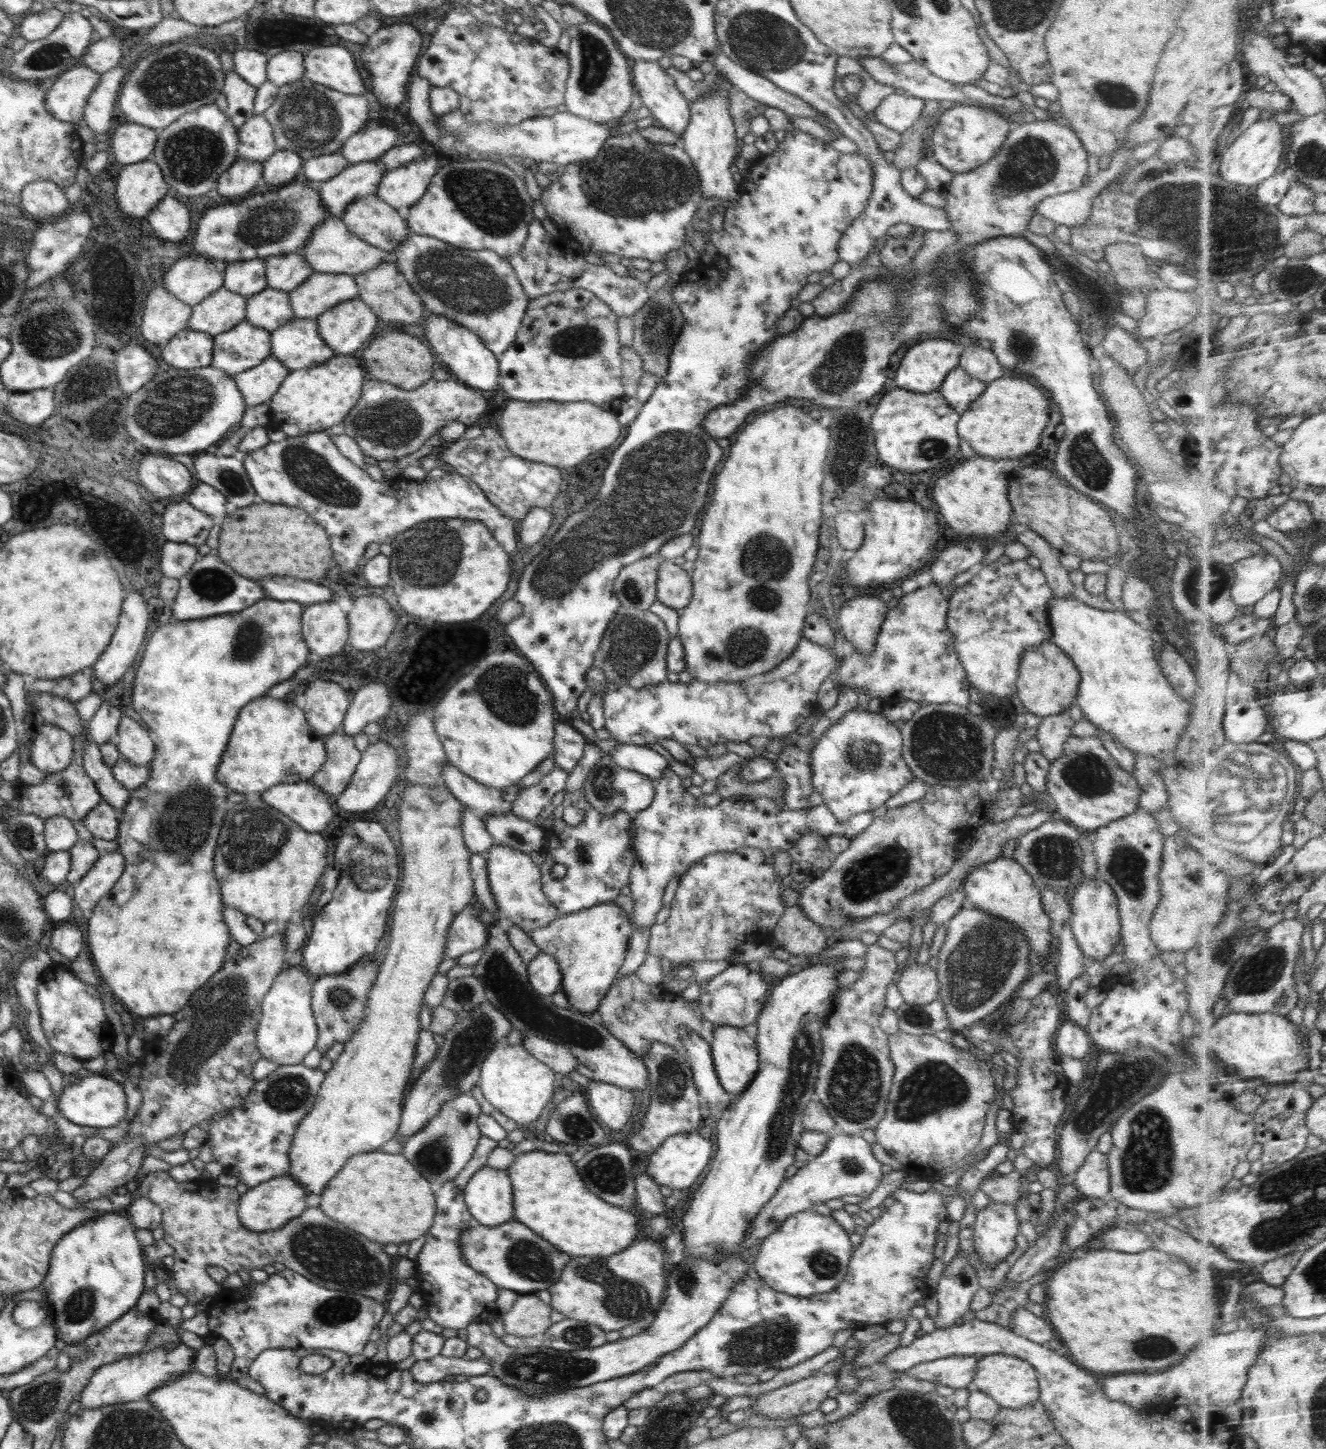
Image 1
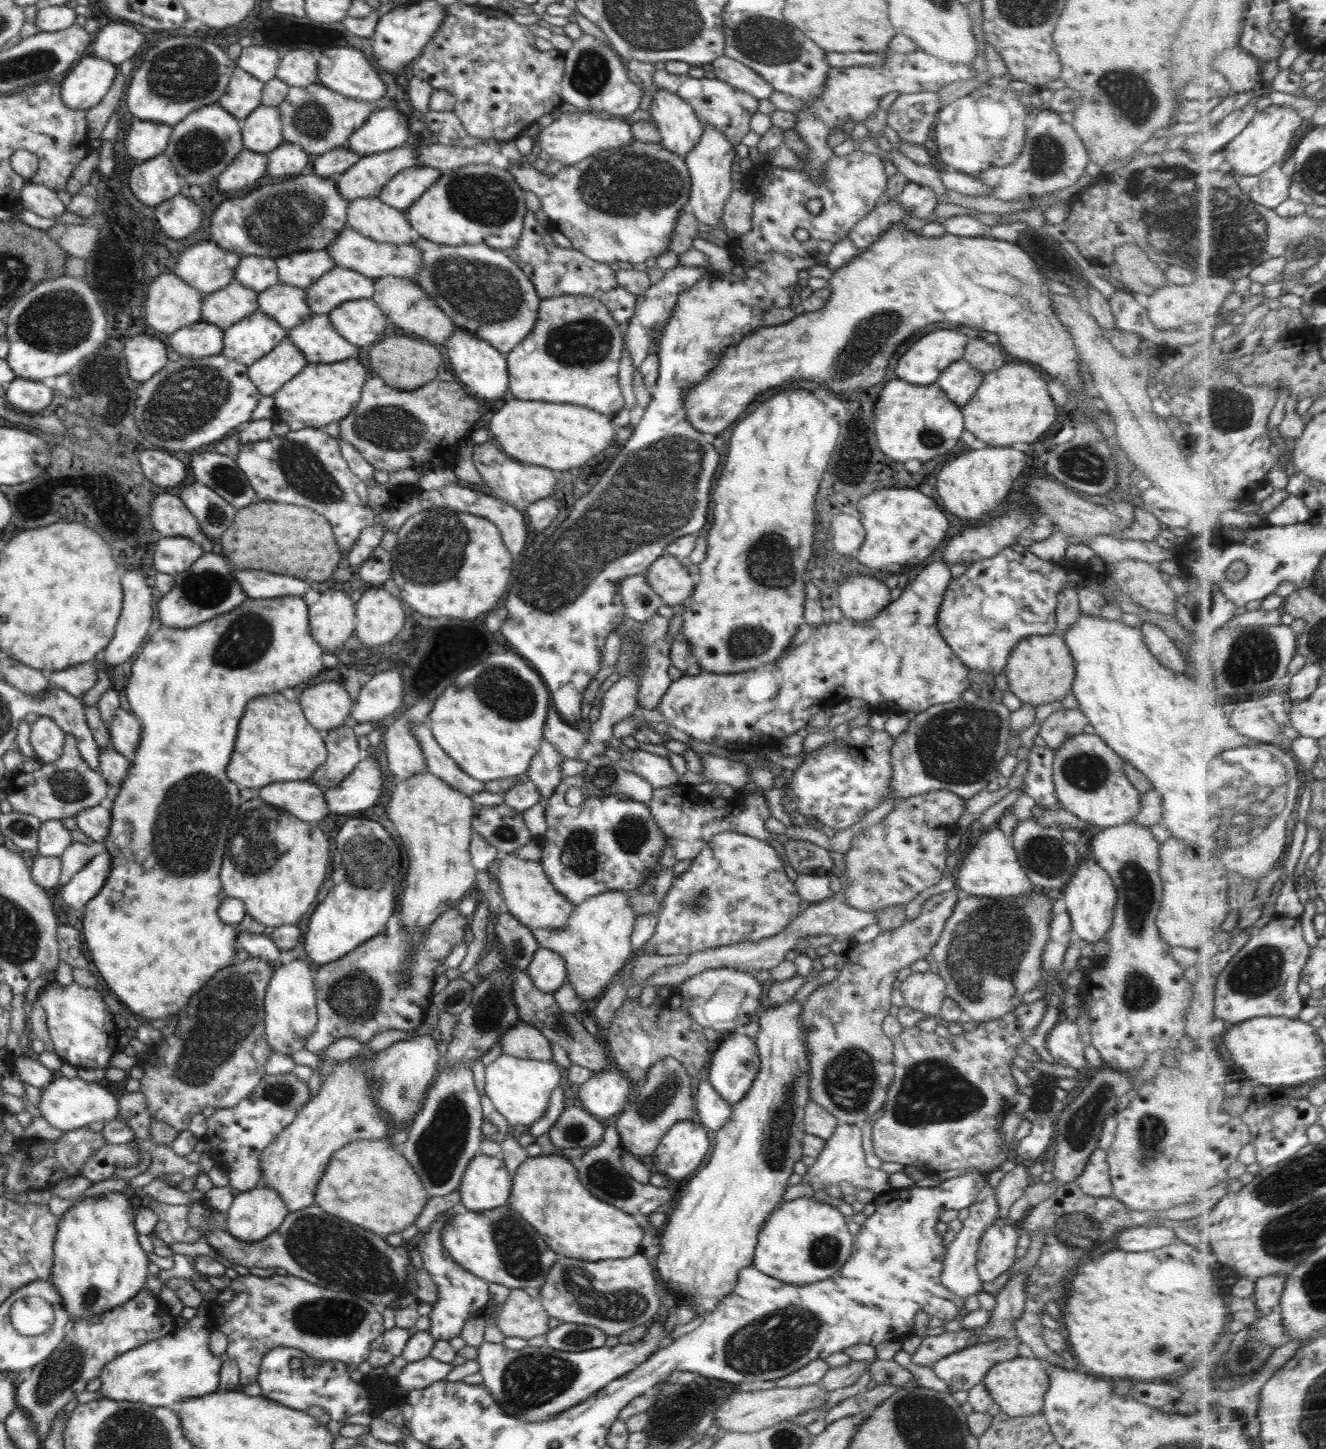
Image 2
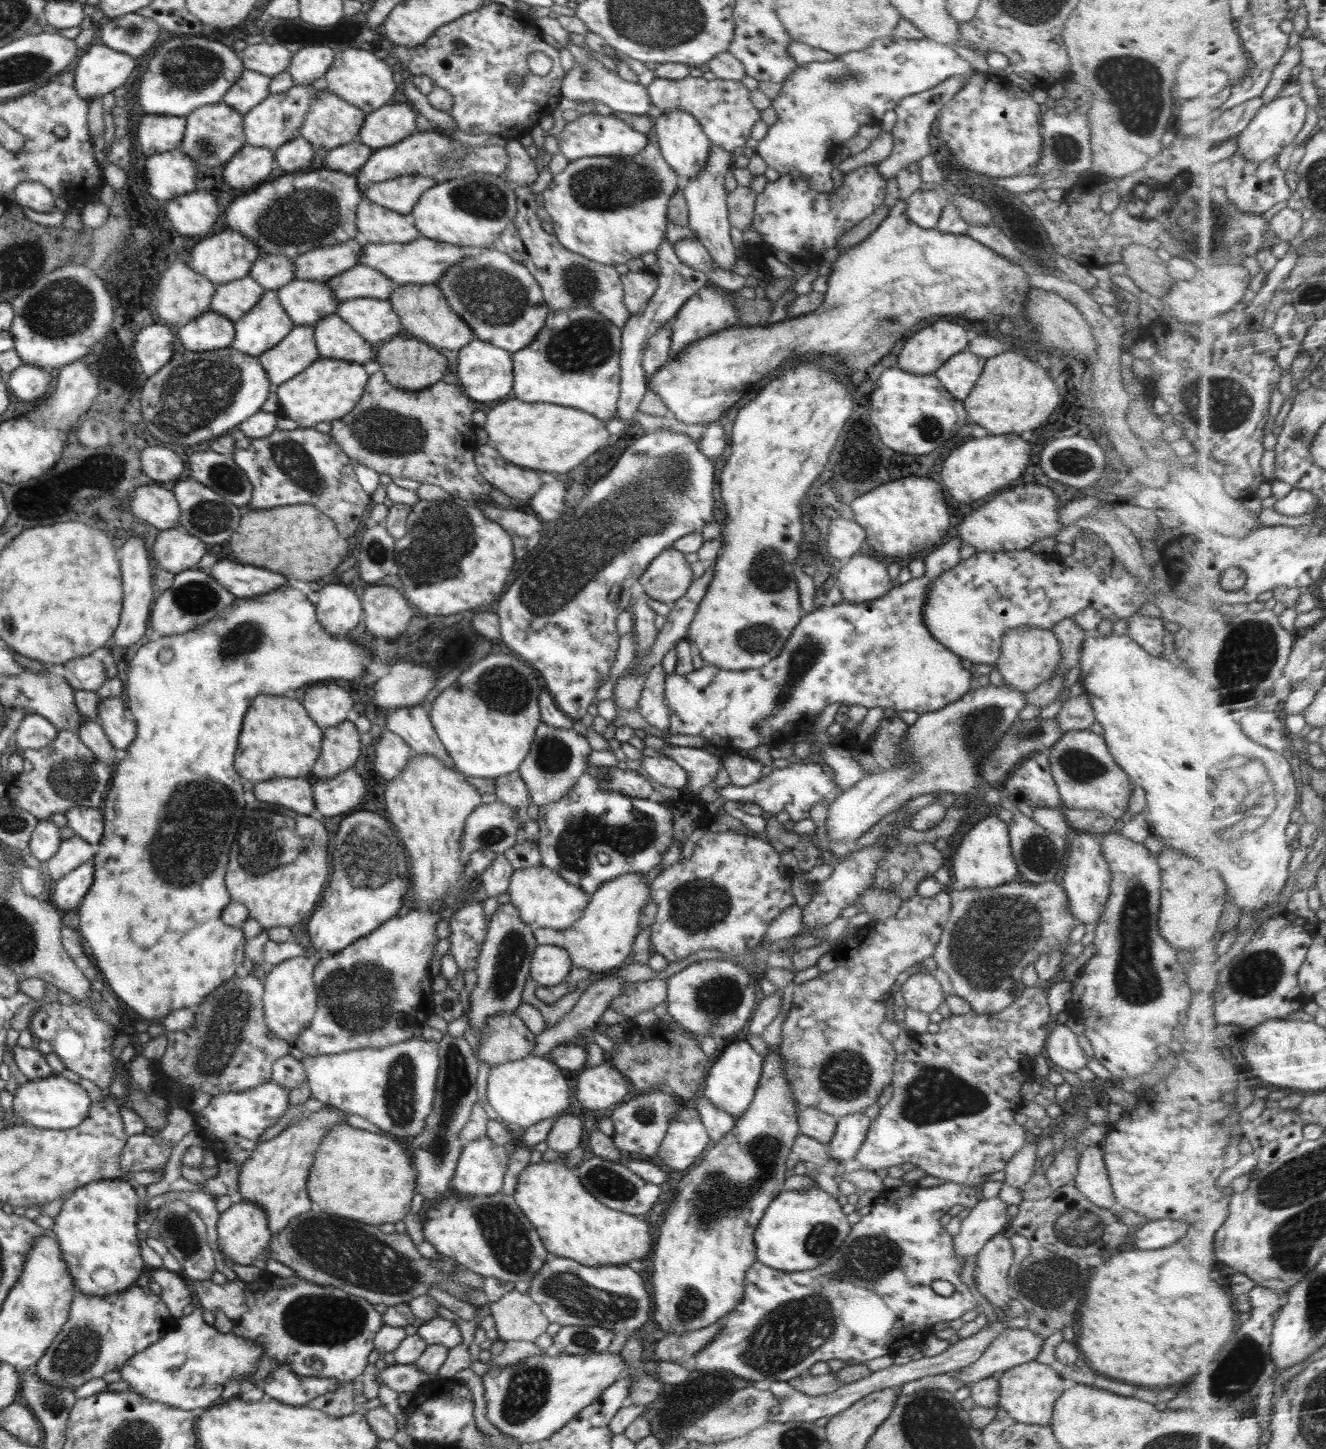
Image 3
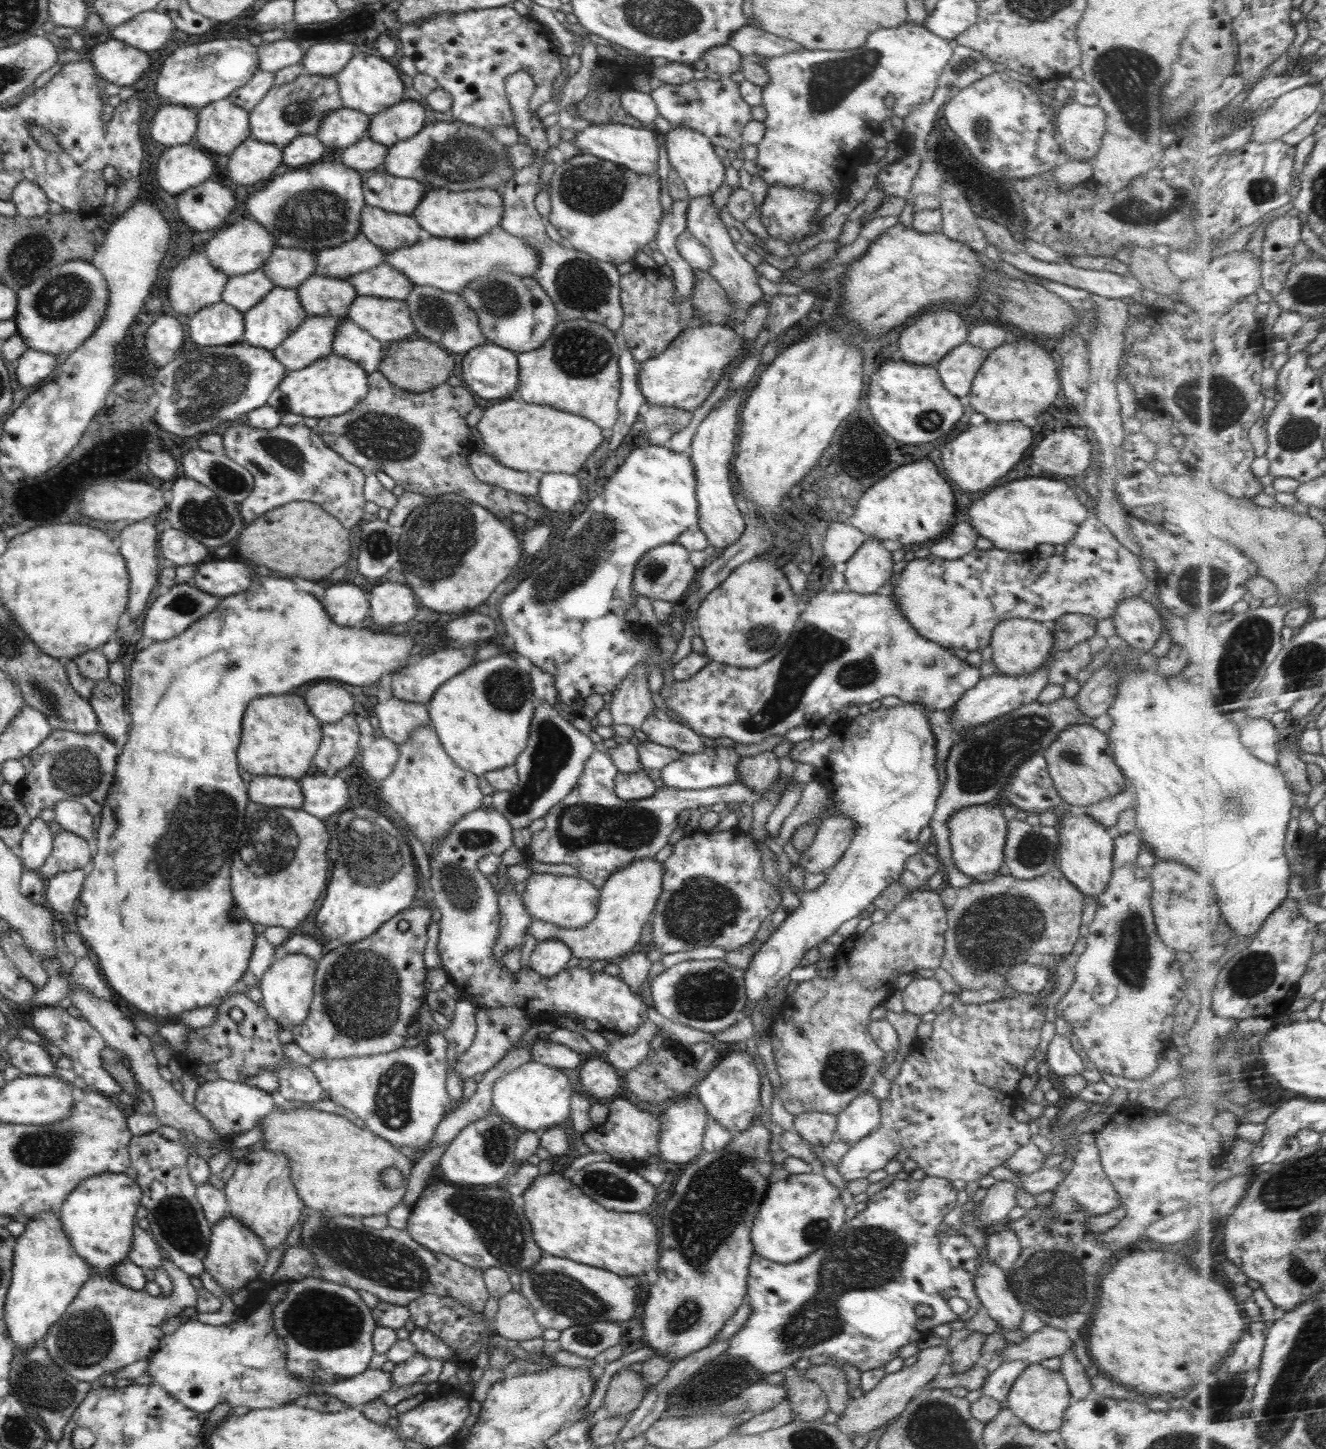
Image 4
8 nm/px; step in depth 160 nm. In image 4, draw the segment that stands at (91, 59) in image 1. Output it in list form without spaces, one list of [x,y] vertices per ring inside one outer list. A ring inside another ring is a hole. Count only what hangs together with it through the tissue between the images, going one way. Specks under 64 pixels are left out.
[[[154,9],[136,14],[110,30],[112,38],[144,52],[160,50],[170,41],[175,26],[167,14]]]

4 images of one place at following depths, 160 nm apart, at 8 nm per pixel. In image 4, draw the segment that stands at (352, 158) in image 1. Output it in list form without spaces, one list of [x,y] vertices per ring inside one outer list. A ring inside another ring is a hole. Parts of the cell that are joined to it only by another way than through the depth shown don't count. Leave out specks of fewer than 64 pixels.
[[[402,100],[370,116],[367,136],[389,147],[420,132],[425,120],[424,107],[418,101]]]

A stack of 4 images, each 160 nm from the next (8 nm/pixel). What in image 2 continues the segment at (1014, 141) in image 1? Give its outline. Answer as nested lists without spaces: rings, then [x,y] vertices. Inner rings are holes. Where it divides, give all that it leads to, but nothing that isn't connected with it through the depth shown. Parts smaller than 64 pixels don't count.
[[[1042,107],[1037,116],[1030,121],[1031,125],[1027,127],[1022,152],[1012,164],[992,167],[975,175],[993,188],[989,194],[978,197],[994,197],[1003,201],[1010,201],[1020,196],[1039,198],[1054,190],[1062,190],[1076,184],[1084,175],[1086,164],[1091,160],[1072,123],[1062,121],[1059,113],[1046,107]]]

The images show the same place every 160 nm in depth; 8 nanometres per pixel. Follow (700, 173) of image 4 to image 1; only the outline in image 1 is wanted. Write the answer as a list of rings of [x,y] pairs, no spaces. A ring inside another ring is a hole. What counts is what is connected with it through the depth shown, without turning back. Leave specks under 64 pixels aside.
[[[656,60],[631,61],[631,78],[636,93],[642,98],[642,105],[649,108],[655,124],[682,137],[686,126],[690,122],[689,102],[677,89],[674,79],[668,75]]]

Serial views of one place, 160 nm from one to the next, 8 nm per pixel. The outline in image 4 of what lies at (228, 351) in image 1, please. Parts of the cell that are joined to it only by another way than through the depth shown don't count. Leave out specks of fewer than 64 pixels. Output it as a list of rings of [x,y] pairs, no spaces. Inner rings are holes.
[[[275,287],[268,292],[262,301],[252,306],[244,315],[244,337],[242,342],[264,350],[274,351],[286,338],[304,322],[306,312],[298,302],[296,289]]]

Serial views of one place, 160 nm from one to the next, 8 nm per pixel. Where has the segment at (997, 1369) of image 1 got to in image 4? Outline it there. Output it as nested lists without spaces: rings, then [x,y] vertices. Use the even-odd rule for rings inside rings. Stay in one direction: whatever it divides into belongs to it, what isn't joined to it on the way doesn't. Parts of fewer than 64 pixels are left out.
[[[1028,1364],[1028,1367],[1020,1373],[1014,1385],[1010,1387],[1007,1398],[1007,1407],[1026,1426],[1042,1432],[1060,1431],[1064,1420],[1064,1411],[1073,1401],[1066,1380],[1058,1371],[1046,1369],[1038,1364]]]

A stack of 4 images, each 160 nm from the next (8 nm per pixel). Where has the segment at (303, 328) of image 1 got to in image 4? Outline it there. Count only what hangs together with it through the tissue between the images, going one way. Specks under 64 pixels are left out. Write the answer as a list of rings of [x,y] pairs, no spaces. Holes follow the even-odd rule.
[[[348,317],[337,328],[332,341],[332,354],[347,358],[360,365],[367,373],[378,371],[385,351],[382,342],[376,341],[362,327]]]

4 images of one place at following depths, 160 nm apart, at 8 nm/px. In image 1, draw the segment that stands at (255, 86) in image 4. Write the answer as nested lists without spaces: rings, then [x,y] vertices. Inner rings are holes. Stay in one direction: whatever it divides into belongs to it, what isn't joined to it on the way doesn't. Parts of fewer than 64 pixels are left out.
[[[234,71],[224,76],[224,85],[215,98],[215,104],[226,114],[230,122],[239,129],[253,115],[256,89],[244,82]]]

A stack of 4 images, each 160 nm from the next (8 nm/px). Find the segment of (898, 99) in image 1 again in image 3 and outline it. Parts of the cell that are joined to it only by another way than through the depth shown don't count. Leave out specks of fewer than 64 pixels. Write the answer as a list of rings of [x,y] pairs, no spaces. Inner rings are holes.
[[[954,76],[948,78],[946,82],[940,82],[938,86],[930,88],[930,90],[922,91],[906,96],[900,100],[895,108],[897,121],[891,133],[894,138],[893,151],[881,163],[877,165],[882,178],[894,178],[902,168],[907,168],[911,162],[919,162],[924,155],[931,152],[928,140],[930,140],[930,126],[936,122],[939,110],[946,104],[958,91],[965,86],[967,81],[965,76]]]

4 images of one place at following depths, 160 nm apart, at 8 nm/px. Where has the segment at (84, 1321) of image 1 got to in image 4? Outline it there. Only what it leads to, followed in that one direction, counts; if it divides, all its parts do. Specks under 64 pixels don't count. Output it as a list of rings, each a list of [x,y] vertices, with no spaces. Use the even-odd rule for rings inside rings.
[[[102,1173],[81,1180],[62,1203],[58,1216],[62,1232],[78,1256],[90,1266],[92,1277],[114,1281],[114,1268],[128,1260],[134,1240],[135,1214],[142,1195],[137,1181],[126,1173]]]

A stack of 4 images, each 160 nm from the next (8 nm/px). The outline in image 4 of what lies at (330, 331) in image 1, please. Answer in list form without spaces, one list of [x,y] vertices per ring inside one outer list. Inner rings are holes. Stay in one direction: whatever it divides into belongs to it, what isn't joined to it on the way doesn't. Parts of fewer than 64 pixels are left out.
[[[356,296],[346,317],[380,342],[408,340],[417,331],[406,302],[390,298]]]

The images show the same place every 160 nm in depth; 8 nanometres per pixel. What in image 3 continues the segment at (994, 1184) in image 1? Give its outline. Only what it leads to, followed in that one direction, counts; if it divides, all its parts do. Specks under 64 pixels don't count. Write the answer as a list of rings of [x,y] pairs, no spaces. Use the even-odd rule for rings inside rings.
[[[1028,1138],[1027,1143],[1008,1161],[1005,1166],[1005,1183],[1022,1188],[1035,1172],[1037,1142]]]

